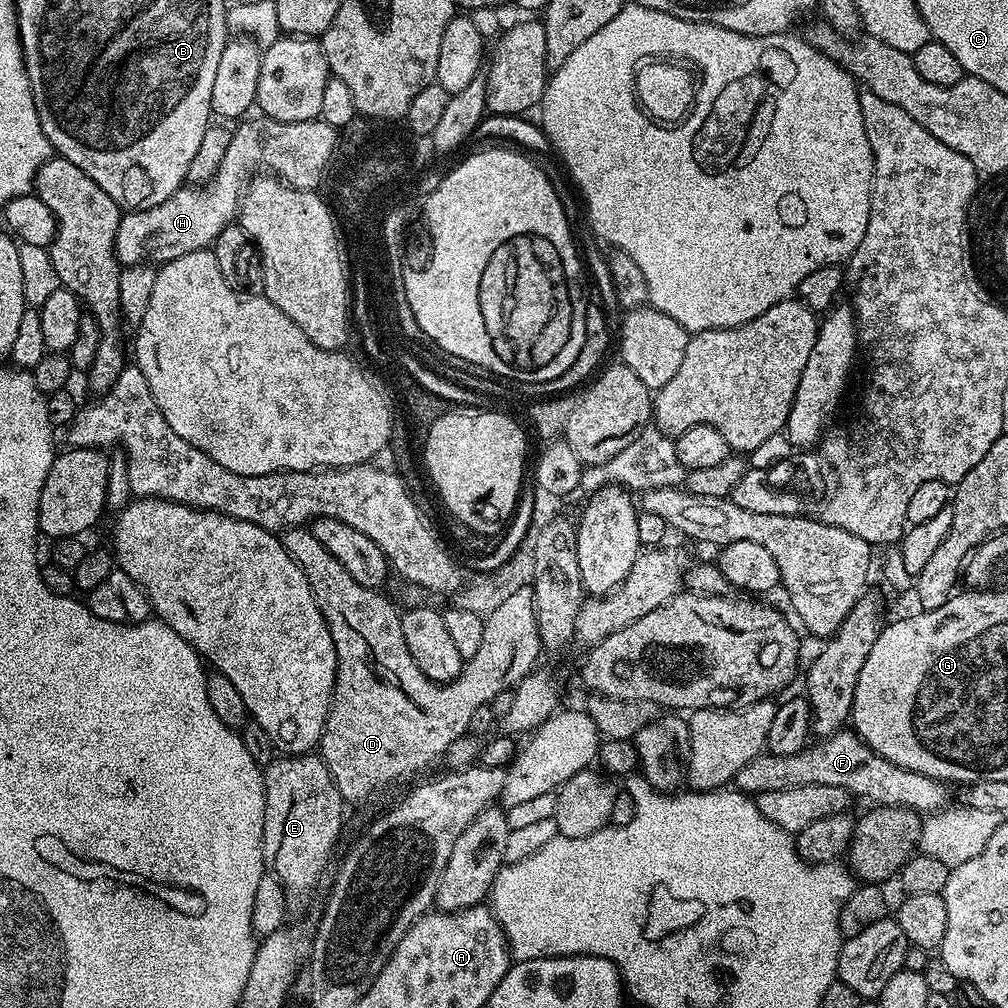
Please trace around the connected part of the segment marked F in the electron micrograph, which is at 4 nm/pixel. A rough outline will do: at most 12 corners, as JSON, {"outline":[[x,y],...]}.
{"outline":[[855,731],[738,770],[739,791],[842,786],[872,806],[949,807],[949,785]]}

